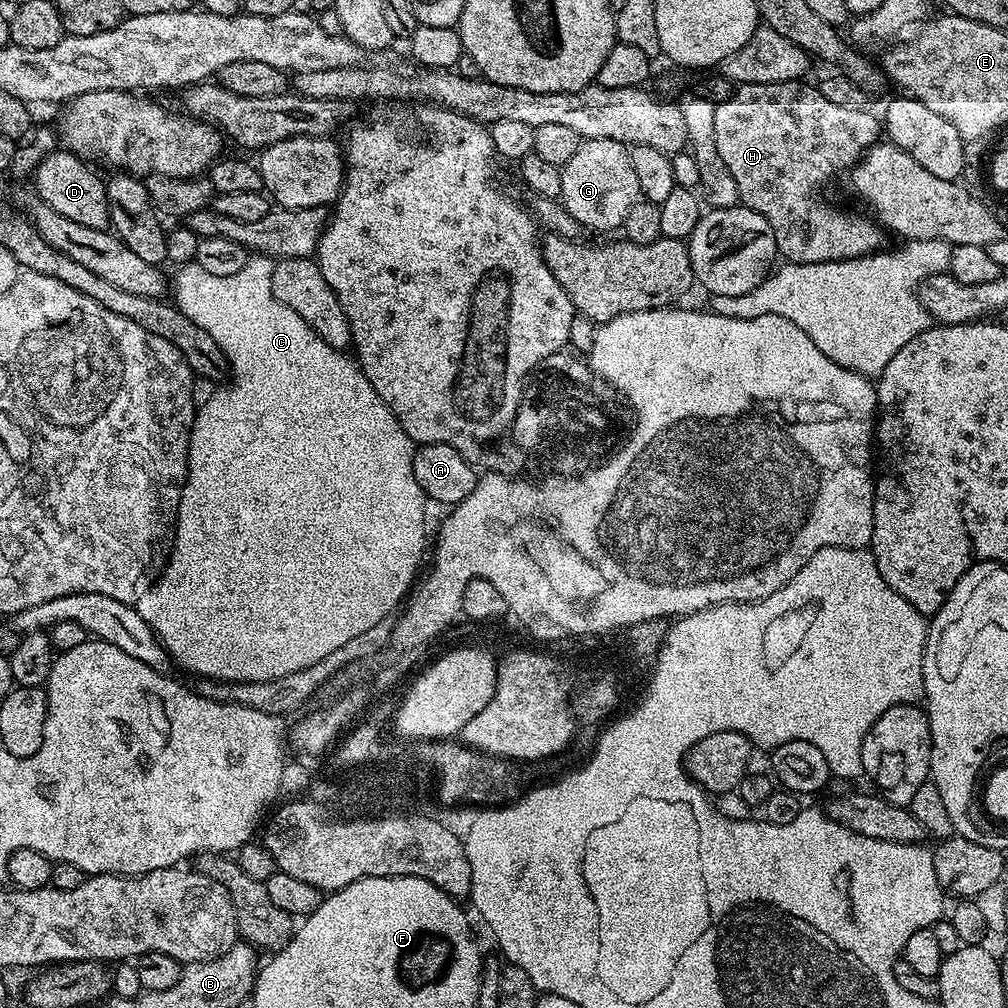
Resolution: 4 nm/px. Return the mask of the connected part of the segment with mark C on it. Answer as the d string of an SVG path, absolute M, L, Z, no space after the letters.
M256 254L248 259L246 266L242 266L242 270L238 270L238 274L226 274L223 276L222 274L210 274L207 270L202 270L202 266L191 262L179 265L175 269L176 277L173 275L170 280L170 288L174 296L176 292L176 297L174 297L176 307L182 310L182 314L186 314L186 318L190 318L190 322L198 322L198 326L202 326L202 330L206 330L206 334L210 334L210 338L214 338L214 342L218 342L222 354L228 360L232 385L229 388L218 389L205 404L203 401L197 407L196 417L192 423L190 442L188 443L188 476L184 480L182 498L178 502L174 539L170 544L172 557L169 558L168 565L165 566L164 573L160 576L160 581L149 592L141 591L139 593L135 607L140 612L142 618L148 624L151 624L157 638L161 641L173 661L177 665L180 663L186 671L193 672L196 678L207 678L216 681L270 680L282 678L283 675L292 674L295 671L302 670L306 666L314 666L314 662L326 658L326 654L338 650L338 646L343 646L345 642L350 642L350 638L354 638L354 634L362 634L362 630L370 630L370 626L374 626L374 622L382 622L382 618L392 616L401 607L402 601L409 595L409 592L417 583L418 575L416 576L416 571L419 570L420 563L423 560L425 563L426 560L426 548L424 552L424 504L426 505L426 497L422 486L418 486L418 478L414 478L414 466L412 465L414 445L412 439L406 434L406 430L402 430L398 418L388 409L386 402L382 402L382 398L378 398L378 390L374 390L374 386L370 386L370 382L366 378L364 371L360 369L359 363L347 351L327 344L306 321L298 318L298 314L294 314L294 310L290 310L290 306L286 306L282 302L278 302L278 298L274 298L272 293L273 263L273 257Z

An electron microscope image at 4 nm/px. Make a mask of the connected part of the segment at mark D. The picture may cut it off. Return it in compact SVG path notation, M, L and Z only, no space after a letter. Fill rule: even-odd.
M57 150L49 154L38 166L34 177L35 195L46 202L58 214L71 218L74 222L82 222L82 226L107 229L108 224L108 190L103 179L99 180L91 172L89 165L79 156L67 150Z

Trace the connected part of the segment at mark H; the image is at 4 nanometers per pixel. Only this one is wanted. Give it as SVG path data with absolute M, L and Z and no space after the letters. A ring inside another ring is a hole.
M803 79L774 82L773 84L742 84L735 89L734 94L726 102L716 105L714 114L714 138L718 138L718 154L722 154L722 162L727 176L734 178L738 186L740 204L754 210L770 222L770 230L774 230L774 242L777 253L789 264L817 264L818 262L834 262L835 260L856 260L860 256L868 256L872 252L879 252L885 247L885 229L876 223L875 219L864 216L851 216L848 212L839 212L832 204L827 204L820 197L820 191L835 178L839 172L847 173L852 165L877 143L882 136L882 120L879 115L867 112L864 106L838 105L824 98L816 86L804 84Z

